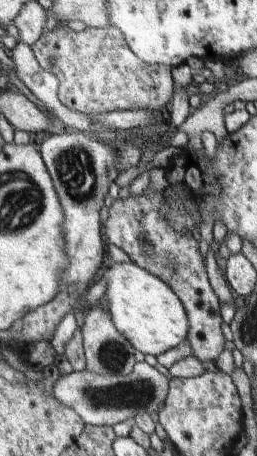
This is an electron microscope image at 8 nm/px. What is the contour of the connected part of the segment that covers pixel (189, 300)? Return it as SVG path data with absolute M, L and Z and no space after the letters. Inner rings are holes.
M149 191L147 195L128 195L125 199L118 197L109 208L108 219L104 225L104 235L106 243L111 242L122 249L133 262L165 280L165 283L172 288L180 298L180 302L183 304L188 316L186 340L191 346L194 357L199 361L213 362L215 357L225 348L223 346L224 339L220 331L221 323L223 322L219 310L221 305L217 296L209 287L209 281L207 281L207 275L205 275L205 267L203 267L203 259L201 259L197 243L193 241L193 237L189 237L189 234L181 234L181 232L175 231L166 220L165 195L159 193L159 191Z

